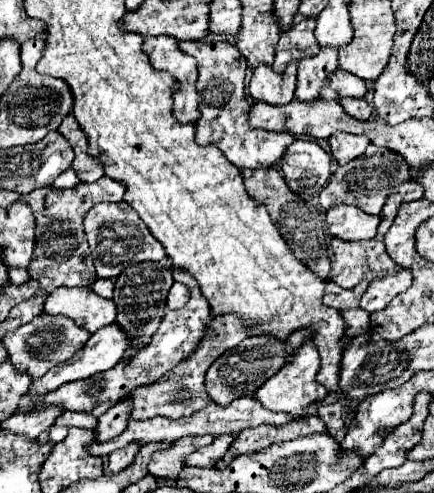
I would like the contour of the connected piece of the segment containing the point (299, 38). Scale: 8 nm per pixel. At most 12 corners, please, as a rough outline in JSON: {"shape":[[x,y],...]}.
{"shape":[[315,19],[281,31],[273,71],[285,71],[291,59],[313,55],[319,43]]}

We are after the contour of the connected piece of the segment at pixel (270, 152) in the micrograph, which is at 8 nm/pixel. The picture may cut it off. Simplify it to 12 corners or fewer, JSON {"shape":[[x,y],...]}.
{"shape":[[181,41],[197,59],[197,143],[235,167],[273,167],[297,139],[247,123],[245,57]]}

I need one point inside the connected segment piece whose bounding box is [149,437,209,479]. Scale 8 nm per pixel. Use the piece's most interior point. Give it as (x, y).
(168, 464)

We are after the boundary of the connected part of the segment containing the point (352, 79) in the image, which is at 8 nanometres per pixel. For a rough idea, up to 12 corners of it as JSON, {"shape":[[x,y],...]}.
{"shape":[[337,69],[321,87],[325,99],[365,97],[365,79]]}

